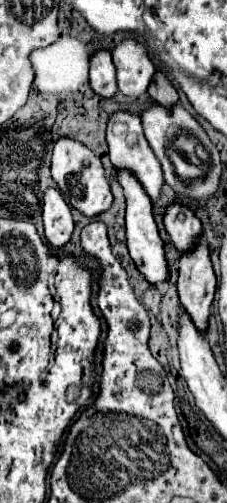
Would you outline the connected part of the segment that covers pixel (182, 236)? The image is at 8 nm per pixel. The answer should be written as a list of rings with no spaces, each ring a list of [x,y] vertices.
[[[173,202],[167,206],[165,216],[163,216],[163,224],[181,254],[185,250],[191,250],[191,246],[197,242],[197,238],[203,232],[201,220],[195,216],[195,212],[179,202]]]

